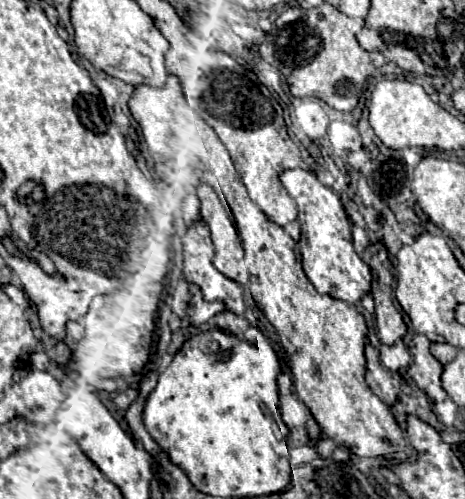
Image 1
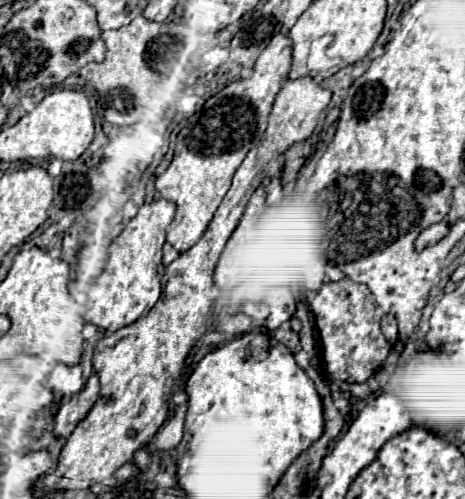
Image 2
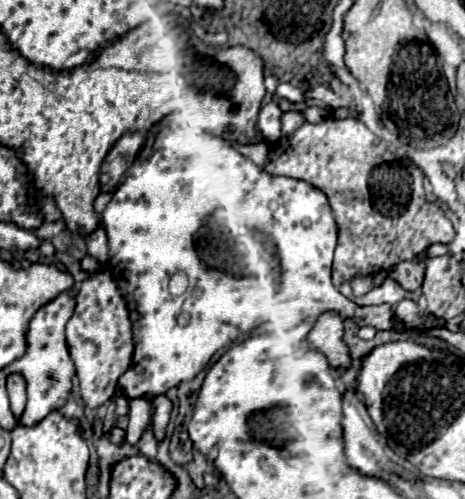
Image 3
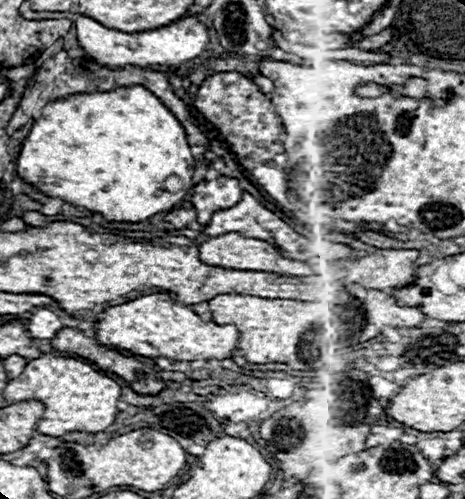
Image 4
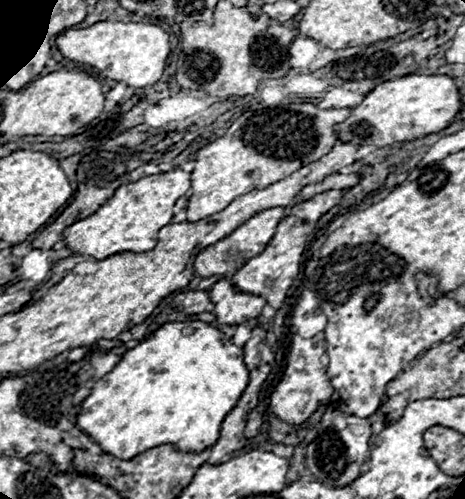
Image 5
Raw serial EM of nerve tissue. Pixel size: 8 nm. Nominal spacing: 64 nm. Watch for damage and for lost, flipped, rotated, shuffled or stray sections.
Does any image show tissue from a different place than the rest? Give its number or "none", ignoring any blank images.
3

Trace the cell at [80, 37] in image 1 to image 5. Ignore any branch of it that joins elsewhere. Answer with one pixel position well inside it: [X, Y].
[399, 110]

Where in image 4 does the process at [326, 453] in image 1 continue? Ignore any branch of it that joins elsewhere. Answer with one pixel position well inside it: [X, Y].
[34, 219]

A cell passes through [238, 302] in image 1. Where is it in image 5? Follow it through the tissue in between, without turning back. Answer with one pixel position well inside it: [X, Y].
[268, 275]

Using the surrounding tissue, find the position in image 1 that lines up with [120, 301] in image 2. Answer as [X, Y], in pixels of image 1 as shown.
[341, 275]

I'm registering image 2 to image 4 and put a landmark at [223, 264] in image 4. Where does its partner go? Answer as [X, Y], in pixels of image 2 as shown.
[219, 262]

